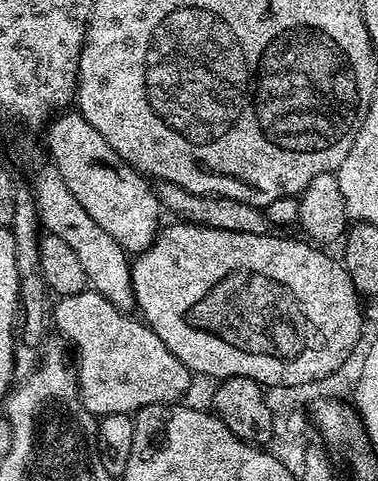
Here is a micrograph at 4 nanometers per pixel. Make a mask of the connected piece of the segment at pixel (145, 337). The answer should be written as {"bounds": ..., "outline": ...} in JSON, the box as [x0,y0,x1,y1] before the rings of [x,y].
{"bounds":[52,288,191,416],"outline":[[[87,288],[72,296],[59,297],[52,306],[52,326],[57,333],[59,330],[67,338],[65,341],[76,355],[78,396],[84,408],[88,408],[88,412],[92,415],[133,416],[145,406],[181,403],[185,399],[182,397],[190,390],[191,370],[179,358],[172,356],[172,352],[168,352],[164,340],[160,340],[160,336],[156,336],[156,332],[152,332],[152,328],[133,313],[116,308],[116,304],[104,300],[104,296],[100,296],[94,290]]]}

